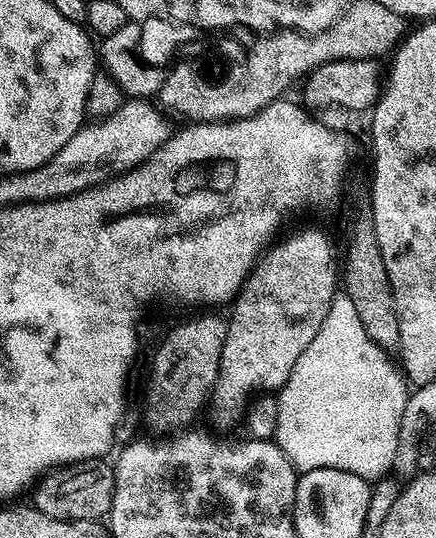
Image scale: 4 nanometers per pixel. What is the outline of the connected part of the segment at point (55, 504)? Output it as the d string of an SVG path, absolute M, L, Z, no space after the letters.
M108 461L70 462L48 471L36 483L31 502L39 512L59 520L101 520L111 508L114 488L113 467Z

